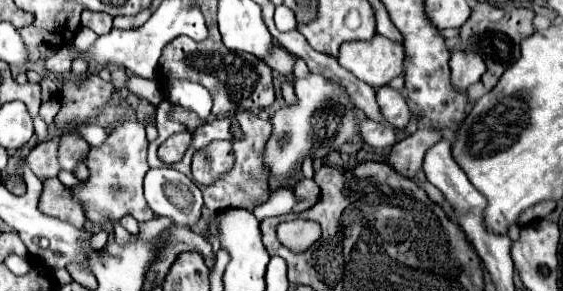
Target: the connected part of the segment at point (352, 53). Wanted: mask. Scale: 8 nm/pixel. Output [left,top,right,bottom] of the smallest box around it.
[338,35,404,87]

